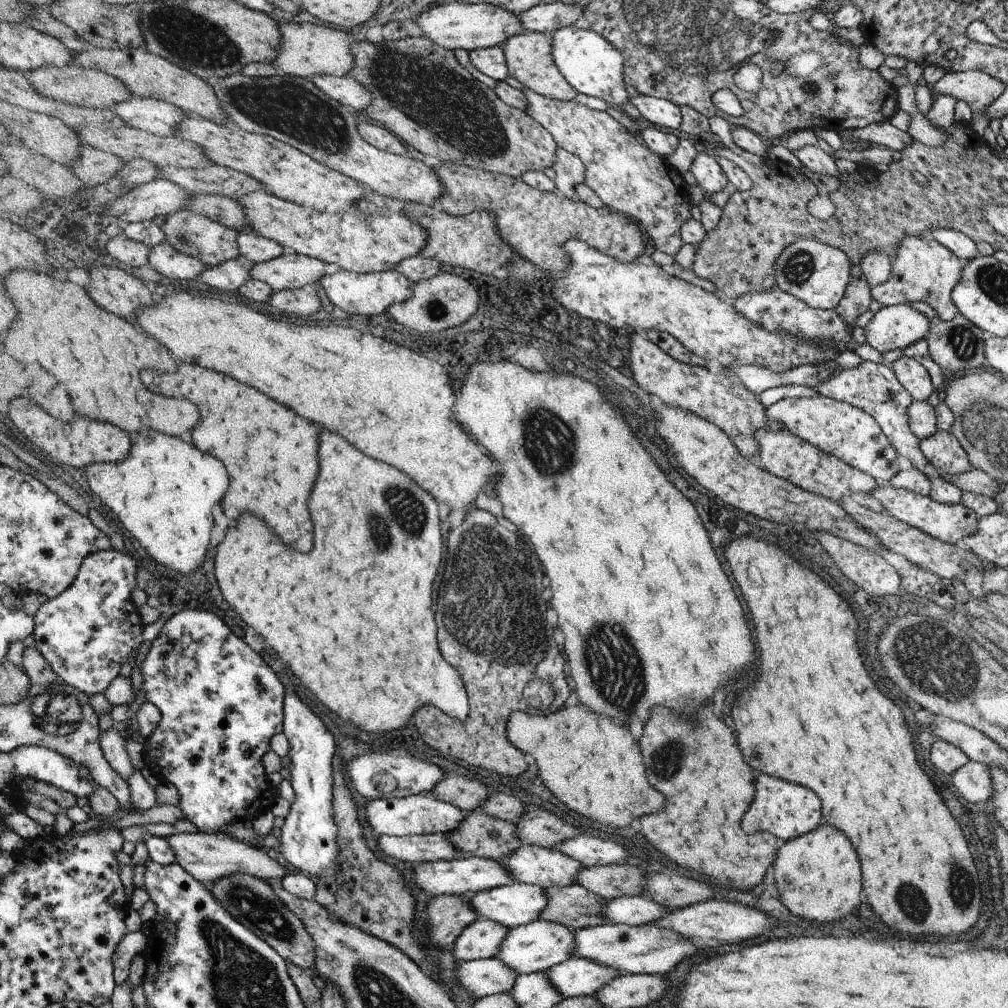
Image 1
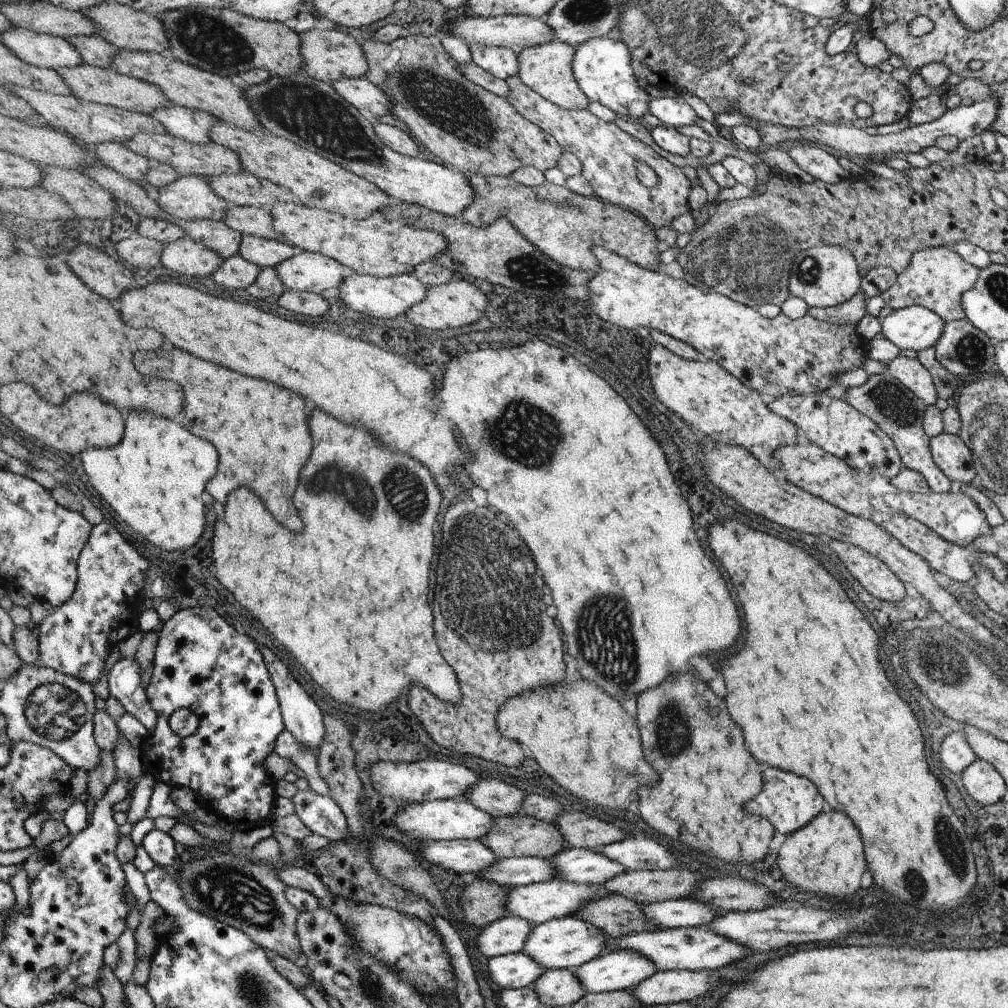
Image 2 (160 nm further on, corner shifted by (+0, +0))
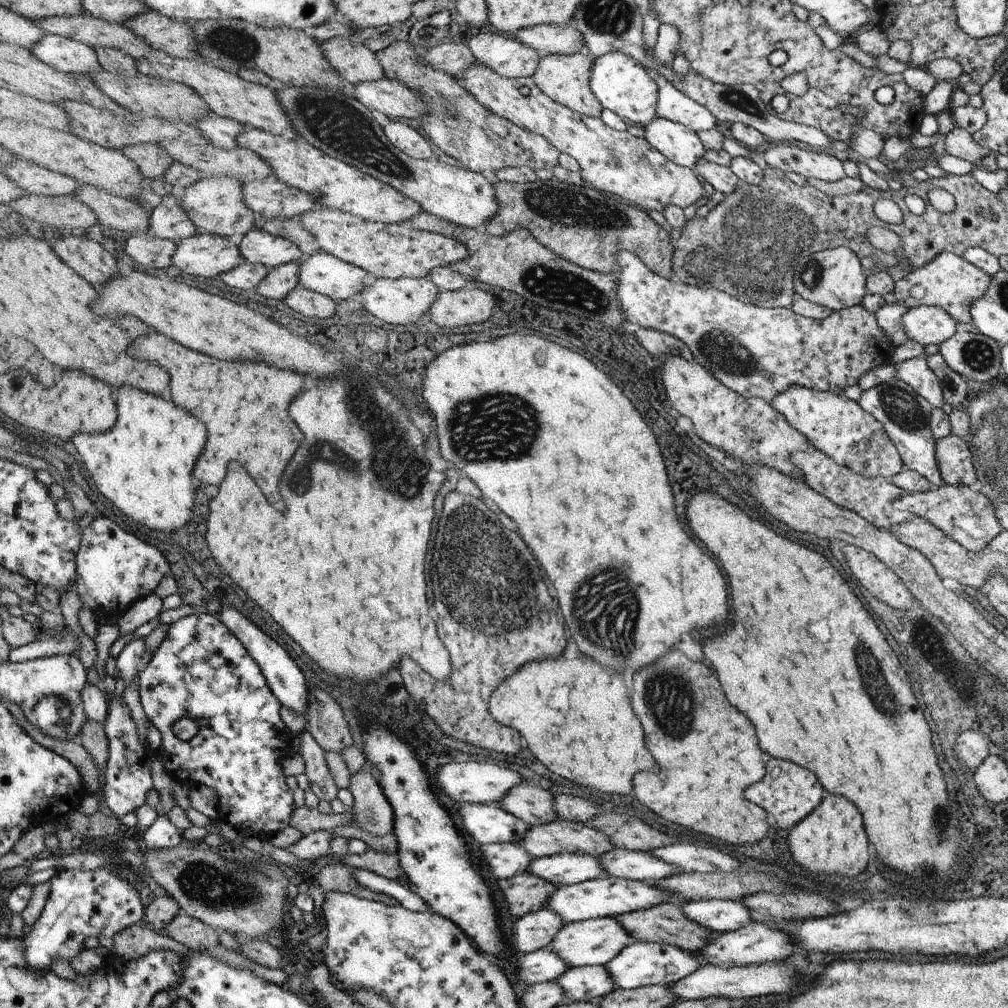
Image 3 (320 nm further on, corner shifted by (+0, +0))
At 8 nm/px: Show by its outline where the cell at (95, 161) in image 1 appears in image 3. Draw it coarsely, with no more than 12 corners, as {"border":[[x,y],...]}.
{"border":[[158,144],[123,151],[147,179],[164,178],[174,164]]}

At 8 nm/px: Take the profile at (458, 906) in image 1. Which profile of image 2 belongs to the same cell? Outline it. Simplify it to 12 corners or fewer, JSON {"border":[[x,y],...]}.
{"border":[[474,875],[461,898],[466,922],[483,928],[508,914],[512,888]]}

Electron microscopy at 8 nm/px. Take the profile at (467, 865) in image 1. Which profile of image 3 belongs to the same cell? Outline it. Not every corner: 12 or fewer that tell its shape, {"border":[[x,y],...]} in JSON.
{"border":[[598,857],[531,858],[528,871],[556,886],[608,876]]}

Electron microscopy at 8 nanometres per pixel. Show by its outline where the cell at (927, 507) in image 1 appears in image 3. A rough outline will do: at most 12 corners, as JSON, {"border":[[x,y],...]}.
{"border":[[964,485],[904,494],[928,519],[975,553],[1004,530],[991,499]]}

